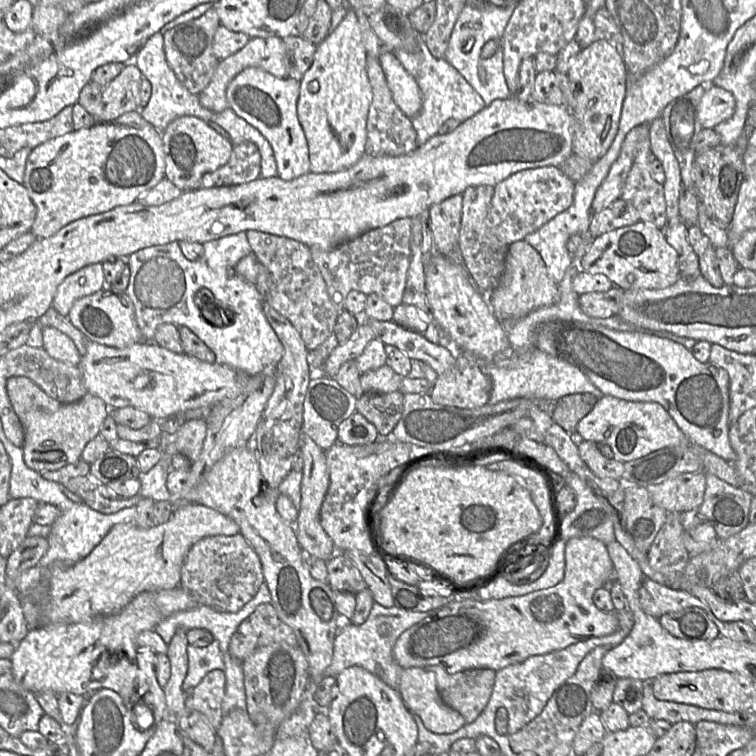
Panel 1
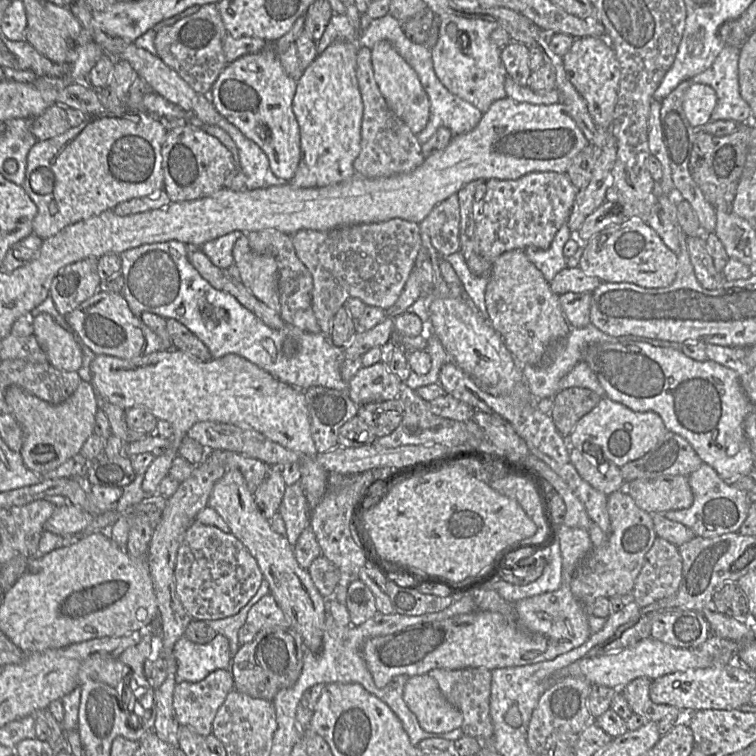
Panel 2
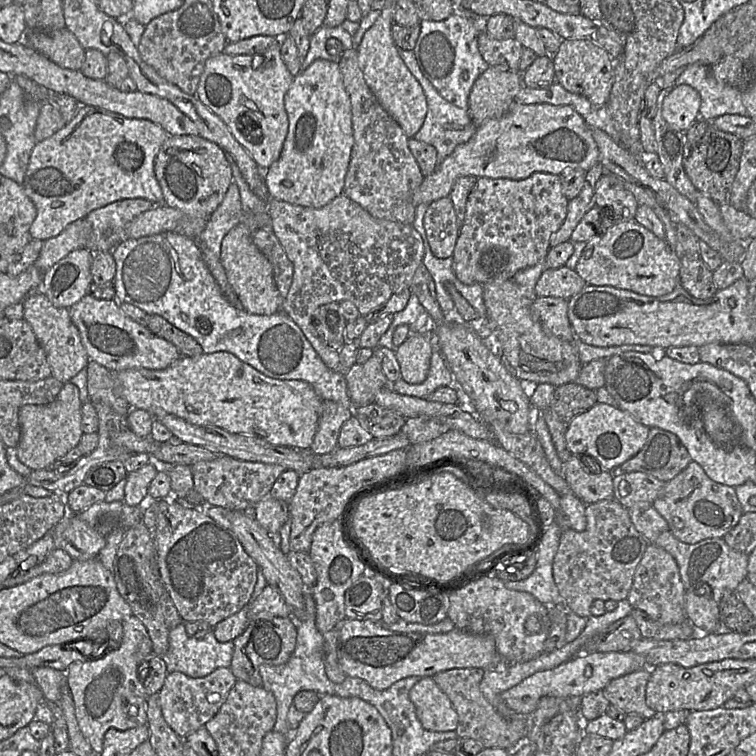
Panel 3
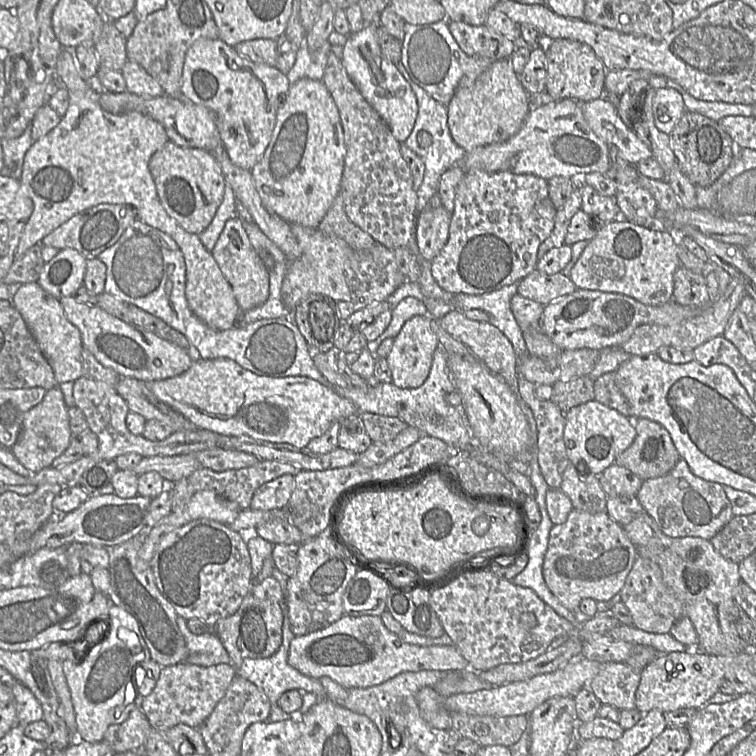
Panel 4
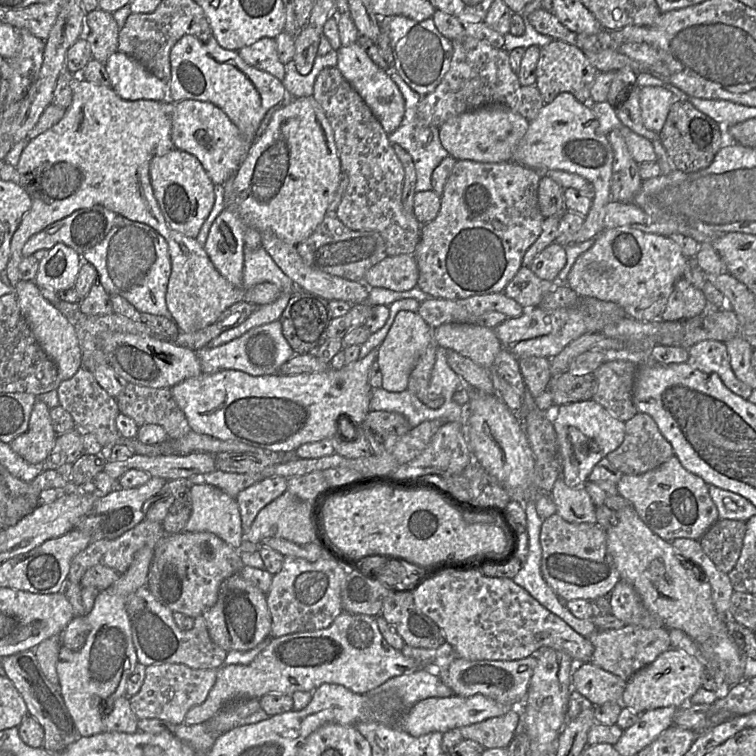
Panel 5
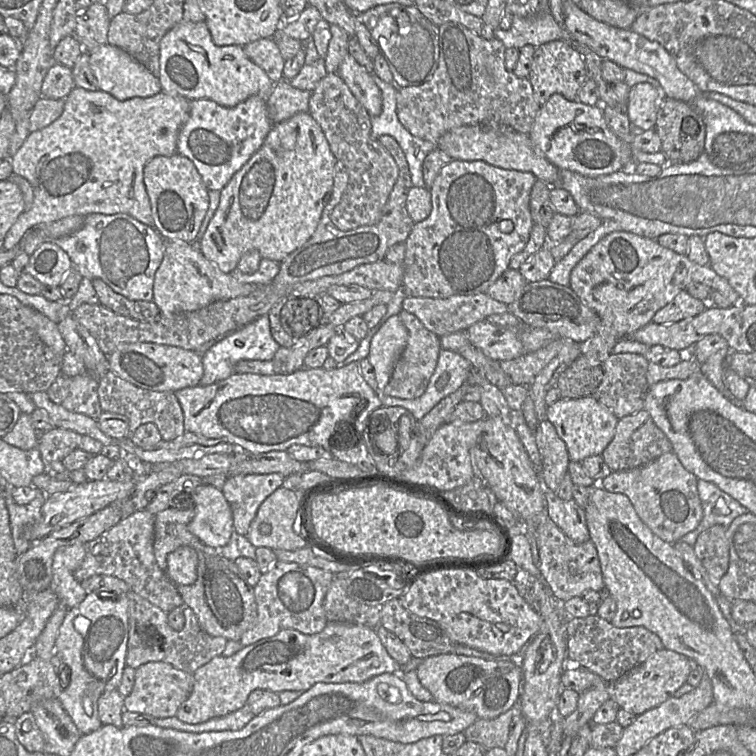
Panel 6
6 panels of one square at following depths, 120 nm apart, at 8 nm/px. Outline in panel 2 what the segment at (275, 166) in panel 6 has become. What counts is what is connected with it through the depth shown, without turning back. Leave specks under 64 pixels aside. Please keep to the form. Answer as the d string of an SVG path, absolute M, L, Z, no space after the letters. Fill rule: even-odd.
M336 40L309 64L296 80L292 110L300 130L301 157L297 170L288 181L294 187L325 187L342 182L355 174L353 163L361 150L363 101L356 76L357 42ZM243 233L235 242L233 247L233 257L234 264L238 267L240 272L239 280L258 300L280 314L278 268L273 256L254 252L249 245L247 235Z

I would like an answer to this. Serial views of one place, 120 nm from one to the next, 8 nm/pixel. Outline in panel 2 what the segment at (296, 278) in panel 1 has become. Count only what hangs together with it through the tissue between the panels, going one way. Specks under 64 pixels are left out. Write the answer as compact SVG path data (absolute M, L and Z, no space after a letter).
M263 229L245 234L254 252L271 255L277 263L280 316L283 321L306 332L321 333L312 309L313 278L310 271L297 257L291 235L276 229Z

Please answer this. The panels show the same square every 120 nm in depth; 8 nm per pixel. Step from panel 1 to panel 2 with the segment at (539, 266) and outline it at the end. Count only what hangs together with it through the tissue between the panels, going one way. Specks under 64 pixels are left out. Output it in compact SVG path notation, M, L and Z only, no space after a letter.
M521 249L505 252L494 261L486 286L485 302L487 320L521 366L541 365L552 347L567 337L572 328L562 311L559 295L551 291L550 282Z

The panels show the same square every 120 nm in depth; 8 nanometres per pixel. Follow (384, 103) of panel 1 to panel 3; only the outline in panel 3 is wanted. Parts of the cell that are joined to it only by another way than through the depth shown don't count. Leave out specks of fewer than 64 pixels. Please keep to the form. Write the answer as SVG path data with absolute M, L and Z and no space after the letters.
M342 44L337 46L341 58L337 62L343 76L343 83L349 95L352 114L354 144L342 193L359 204L373 217L381 220L397 221L412 224L415 217L413 196L420 187L424 176L419 165L408 147L409 138L400 125L380 105L367 83L358 62L357 48L350 48L342 53Z

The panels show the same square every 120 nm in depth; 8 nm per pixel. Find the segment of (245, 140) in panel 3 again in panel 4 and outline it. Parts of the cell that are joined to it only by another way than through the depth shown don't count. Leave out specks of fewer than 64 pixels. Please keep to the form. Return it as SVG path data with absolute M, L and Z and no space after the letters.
M200 38L185 56L181 97L213 112L230 160L238 167L251 170L269 145L278 107L290 84L286 74L277 67L251 61L220 38Z

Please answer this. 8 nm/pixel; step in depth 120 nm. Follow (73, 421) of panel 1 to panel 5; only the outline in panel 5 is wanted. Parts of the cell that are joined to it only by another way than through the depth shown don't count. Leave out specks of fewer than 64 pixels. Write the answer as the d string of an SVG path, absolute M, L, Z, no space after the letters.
M37 400L31 411L27 431L14 438L9 445L27 462L43 463L53 449L56 437L50 408L44 401Z

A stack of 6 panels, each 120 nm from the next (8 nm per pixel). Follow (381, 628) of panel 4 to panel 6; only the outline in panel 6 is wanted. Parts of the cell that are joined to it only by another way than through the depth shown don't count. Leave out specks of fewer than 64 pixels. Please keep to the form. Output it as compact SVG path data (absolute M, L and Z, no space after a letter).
M328 622L323 631L312 635L282 629L272 637L243 647L230 657L214 657L198 668L193 673L192 692L175 716L185 723L203 723L242 708L249 694L256 689L275 693L305 692L316 683L362 683L384 673L401 674L401 667L388 654L374 629L340 622Z

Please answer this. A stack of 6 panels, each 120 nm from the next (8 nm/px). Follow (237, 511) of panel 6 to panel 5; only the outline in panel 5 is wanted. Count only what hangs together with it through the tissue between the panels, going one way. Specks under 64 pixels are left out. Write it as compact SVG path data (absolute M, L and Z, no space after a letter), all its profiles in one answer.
M283 476L266 478L236 496L243 534L249 530L260 510L287 491L287 481L288 479Z

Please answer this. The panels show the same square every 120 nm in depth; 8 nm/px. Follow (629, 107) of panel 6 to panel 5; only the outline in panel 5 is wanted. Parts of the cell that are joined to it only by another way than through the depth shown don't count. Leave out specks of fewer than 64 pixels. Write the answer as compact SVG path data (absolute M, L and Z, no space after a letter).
M641 87L639 103L644 126L651 131L659 133L663 128L674 100L674 95L664 87Z

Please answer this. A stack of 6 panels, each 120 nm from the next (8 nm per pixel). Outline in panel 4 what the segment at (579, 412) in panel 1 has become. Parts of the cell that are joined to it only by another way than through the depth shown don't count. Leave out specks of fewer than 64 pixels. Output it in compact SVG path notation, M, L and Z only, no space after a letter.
M588 375L560 380L552 386L551 401L565 414L573 407L594 400L594 383Z

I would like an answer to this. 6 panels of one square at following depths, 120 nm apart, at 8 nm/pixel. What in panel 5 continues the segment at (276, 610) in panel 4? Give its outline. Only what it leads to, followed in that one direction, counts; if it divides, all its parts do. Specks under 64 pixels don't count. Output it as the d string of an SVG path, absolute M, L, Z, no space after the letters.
M240 574L225 579L217 602L202 614L213 642L225 651L248 651L270 638L271 614L266 594Z

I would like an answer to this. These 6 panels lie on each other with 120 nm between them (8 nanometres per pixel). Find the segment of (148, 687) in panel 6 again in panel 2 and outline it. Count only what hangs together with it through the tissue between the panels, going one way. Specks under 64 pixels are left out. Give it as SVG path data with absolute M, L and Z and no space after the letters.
M219 669L211 672L199 682L179 682L173 692L173 708L180 726L187 726L207 737L212 733L212 723L219 707L234 688L234 678L230 670Z

